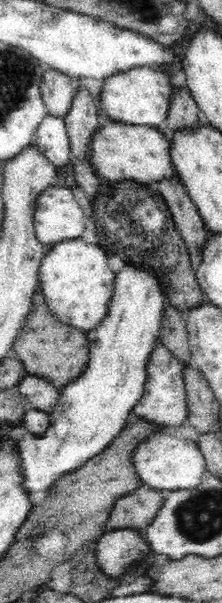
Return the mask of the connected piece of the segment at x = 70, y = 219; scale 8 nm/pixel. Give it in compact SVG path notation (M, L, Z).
M52 185L38 198L34 212L34 231L45 249L58 242L79 238L85 230L83 209L69 187Z

